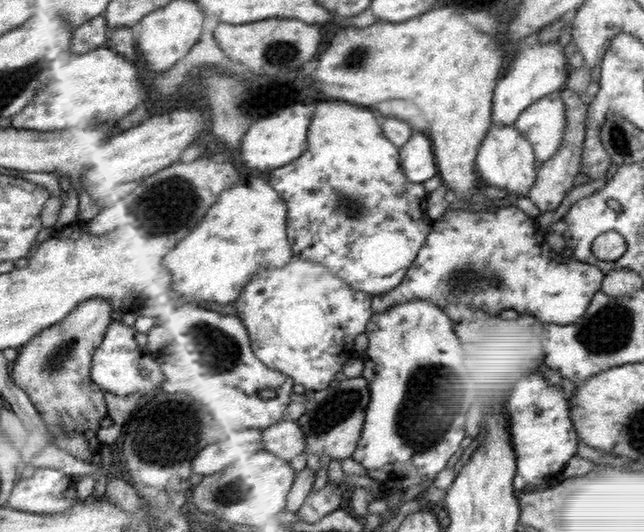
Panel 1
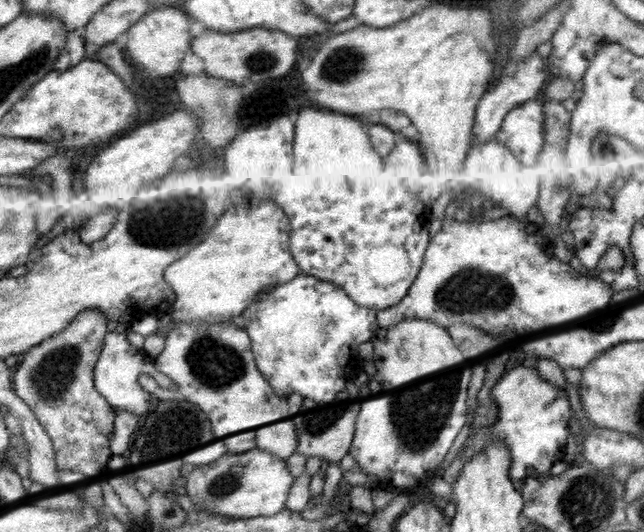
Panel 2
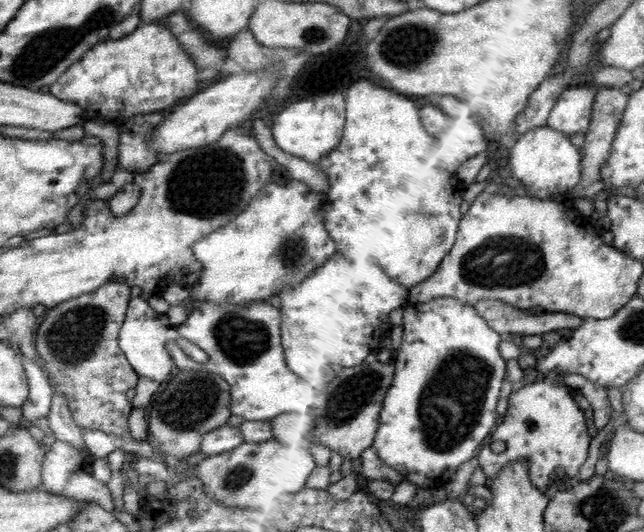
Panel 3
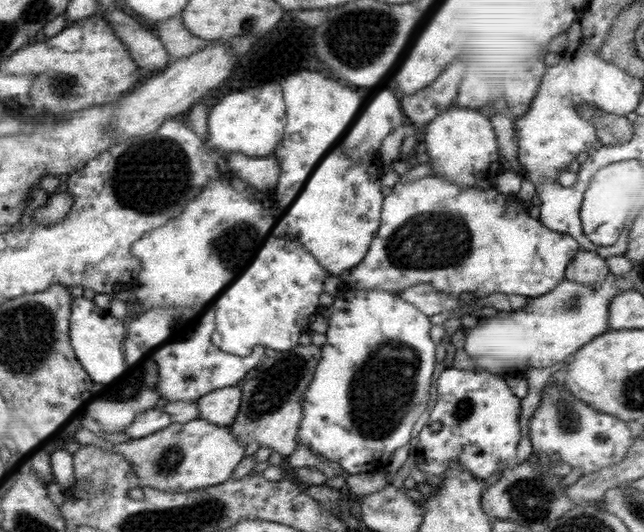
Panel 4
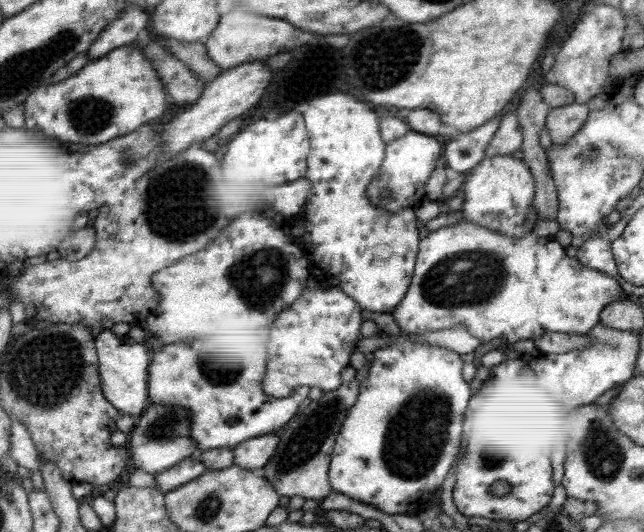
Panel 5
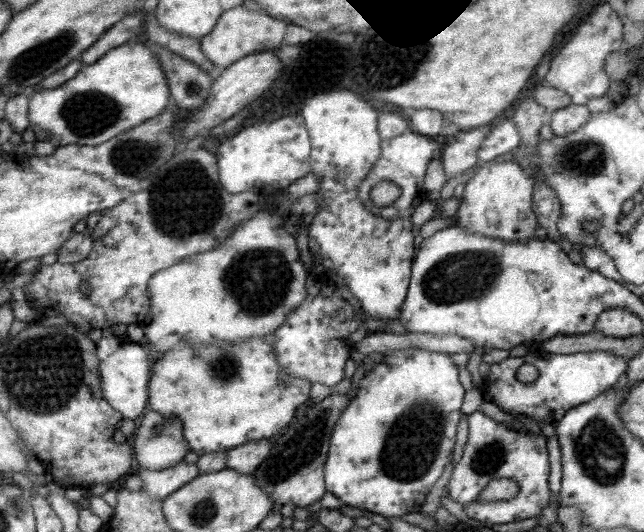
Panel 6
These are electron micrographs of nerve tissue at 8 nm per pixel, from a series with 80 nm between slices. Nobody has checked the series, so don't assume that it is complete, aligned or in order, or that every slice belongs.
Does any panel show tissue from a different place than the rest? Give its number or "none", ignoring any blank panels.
none

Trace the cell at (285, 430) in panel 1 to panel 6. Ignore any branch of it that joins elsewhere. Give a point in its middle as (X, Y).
(245, 459)

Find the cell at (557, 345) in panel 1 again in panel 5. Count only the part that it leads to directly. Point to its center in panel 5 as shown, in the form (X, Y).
(563, 382)

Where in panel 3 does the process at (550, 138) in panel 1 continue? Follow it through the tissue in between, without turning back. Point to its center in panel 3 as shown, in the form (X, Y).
(572, 113)

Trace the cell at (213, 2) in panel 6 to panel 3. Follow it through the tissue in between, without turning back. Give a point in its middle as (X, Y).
(221, 7)

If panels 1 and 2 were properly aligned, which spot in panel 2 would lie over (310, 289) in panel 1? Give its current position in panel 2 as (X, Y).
(313, 299)

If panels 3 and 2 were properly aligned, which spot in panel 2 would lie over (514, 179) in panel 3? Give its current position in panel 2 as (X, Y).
(476, 203)

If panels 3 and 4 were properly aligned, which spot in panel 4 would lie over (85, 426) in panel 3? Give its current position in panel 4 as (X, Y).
(40, 429)

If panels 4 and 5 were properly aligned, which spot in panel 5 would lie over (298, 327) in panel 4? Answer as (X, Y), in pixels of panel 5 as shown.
(338, 368)

